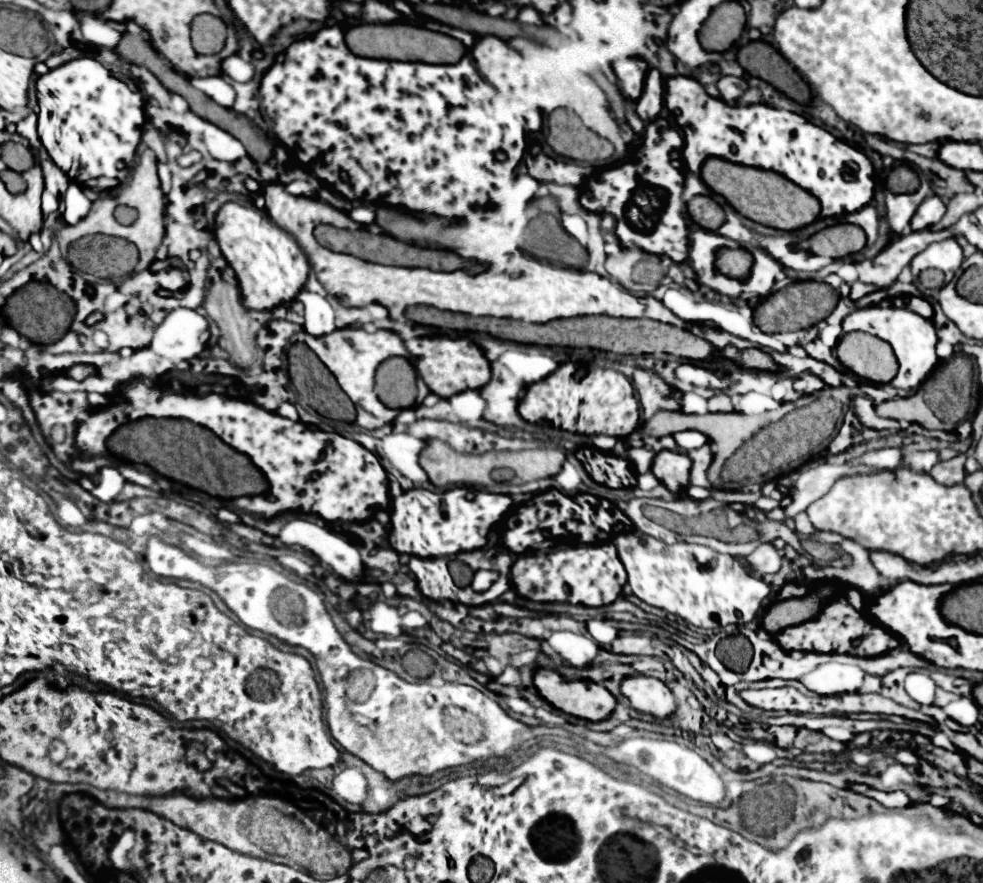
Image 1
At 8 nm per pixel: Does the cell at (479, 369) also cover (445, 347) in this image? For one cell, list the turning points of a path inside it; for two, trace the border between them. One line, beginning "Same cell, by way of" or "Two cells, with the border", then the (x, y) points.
Same cell, by way of (463, 365)

